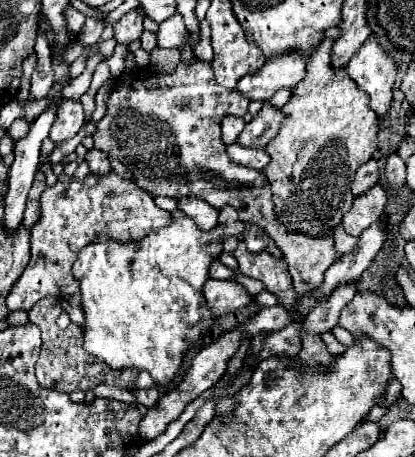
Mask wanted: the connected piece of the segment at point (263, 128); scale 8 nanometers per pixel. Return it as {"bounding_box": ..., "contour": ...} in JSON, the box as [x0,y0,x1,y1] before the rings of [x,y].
{"bounding_box":[237,104,283,148],"contour":[[[265,104],[261,108],[261,112],[257,116],[253,116],[253,120],[249,124],[245,124],[245,130],[241,132],[237,142],[247,148],[265,148],[269,144],[269,140],[273,140],[273,136],[277,134],[281,120],[283,120],[281,112],[271,108],[269,104]]]}

